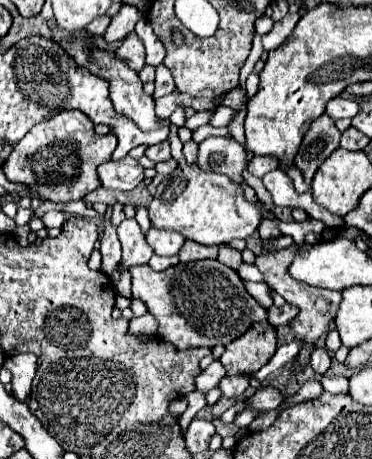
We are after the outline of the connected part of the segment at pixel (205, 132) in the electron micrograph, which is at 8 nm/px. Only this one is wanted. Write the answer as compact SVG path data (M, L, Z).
M203 125L192 131L192 139L194 141L204 141L206 137L212 137L212 135L220 135L220 137L232 137L232 133L228 129L216 129L212 125Z

